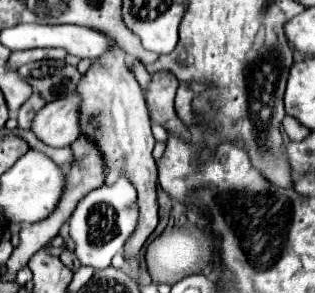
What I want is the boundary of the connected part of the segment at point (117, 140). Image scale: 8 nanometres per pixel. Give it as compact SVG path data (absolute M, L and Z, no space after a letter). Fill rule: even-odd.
M117 45L105 53L101 59L93 59L89 71L81 77L75 93L81 99L81 113L79 113L79 125L81 135L87 139L93 139L95 147L101 151L103 161L107 163L107 175L105 185L113 185L119 175L129 179L133 187L137 189L137 229L129 235L123 247L125 261L131 257L137 257L149 235L155 231L159 215L157 215L157 165L151 155L155 139L151 135L151 123L149 123L149 109L145 105L143 89L139 87L135 75L131 73L129 65L125 63L125 51Z

